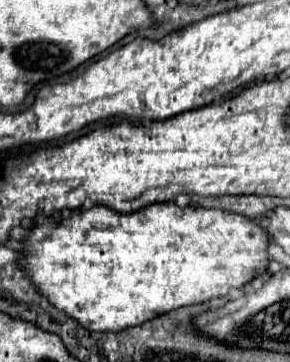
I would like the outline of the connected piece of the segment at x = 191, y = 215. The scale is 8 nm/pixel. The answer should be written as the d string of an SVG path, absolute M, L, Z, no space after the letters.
M155 203L149 207L143 207L135 213L117 213L105 205L93 205L87 211L81 213L73 213L69 219L63 219L63 223L59 227L53 227L51 223L43 223L37 225L29 231L27 239L25 239L27 247L25 253L27 257L21 259L21 265L27 269L27 273L31 275L35 287L59 309L65 311L67 315L71 315L73 319L77 319L85 329L89 331L123 331L127 327L135 327L141 325L149 319L155 319L157 315L165 315L173 309L185 307L185 305L197 305L215 297L225 297L229 293L229 289L241 289L245 287L253 277L263 275L265 271L269 271L269 253L267 247L271 243L267 231L255 221L249 219L245 215L239 213L231 213L231 211L223 211L223 209L205 209L205 207L177 207L175 203Z

